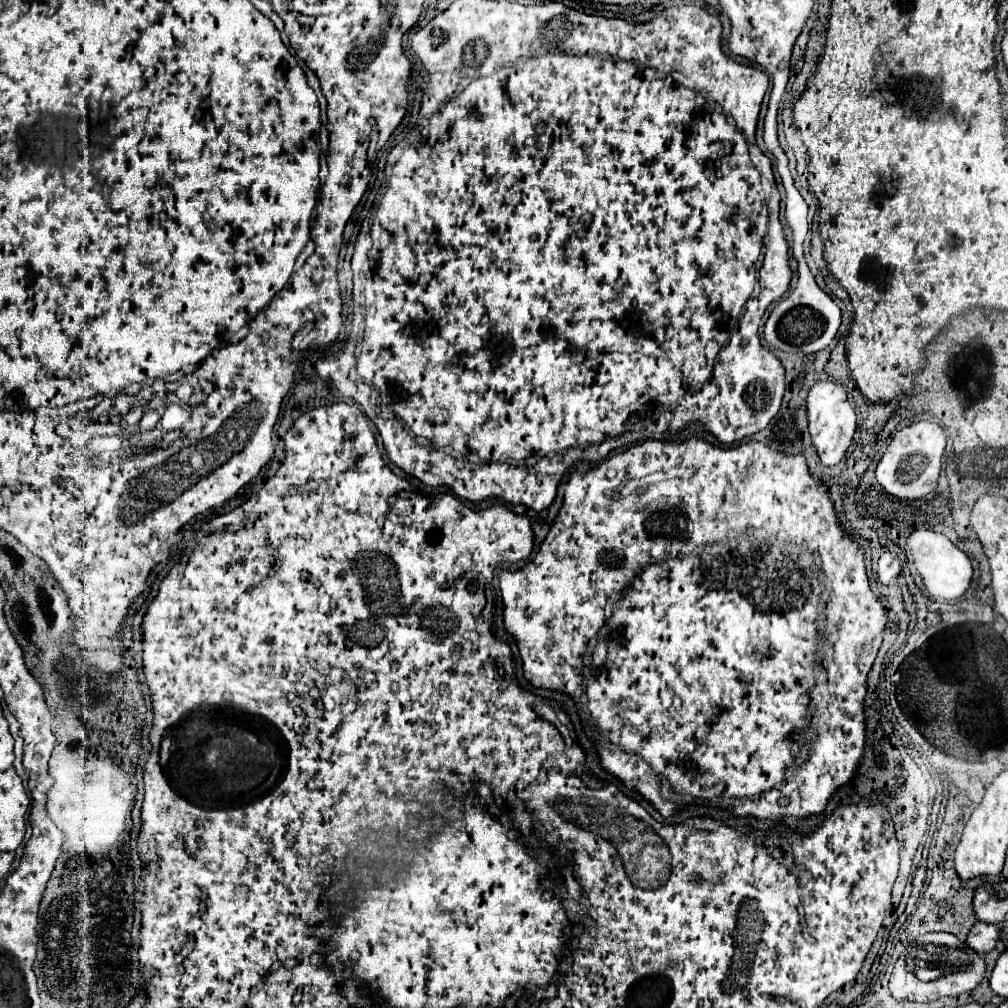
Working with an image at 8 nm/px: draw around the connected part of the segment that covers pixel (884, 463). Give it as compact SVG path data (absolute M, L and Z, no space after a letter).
M920 420L902 428L894 434L882 460L876 466L876 480L884 490L896 498L916 500L930 494L938 484L938 474L942 466L942 452L946 446L946 434L936 422Z

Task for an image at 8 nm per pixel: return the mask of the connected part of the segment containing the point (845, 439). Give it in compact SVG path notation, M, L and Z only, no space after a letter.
M828 380L816 382L808 390L806 408L808 408L808 412L806 412L808 414L808 432L812 436L812 444L816 446L822 464L824 466L838 464L844 458L844 454L852 442L854 430L856 430L856 414L854 414L852 404L848 402L844 388L840 384L828 382Z

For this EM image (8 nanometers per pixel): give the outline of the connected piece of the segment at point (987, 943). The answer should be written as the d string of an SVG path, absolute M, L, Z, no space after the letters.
M978 922L978 924L972 926L972 930L966 938L966 944L980 954L990 952L990 950L994 950L994 946L998 942L998 932L1000 932L1000 928L996 928L994 924Z

